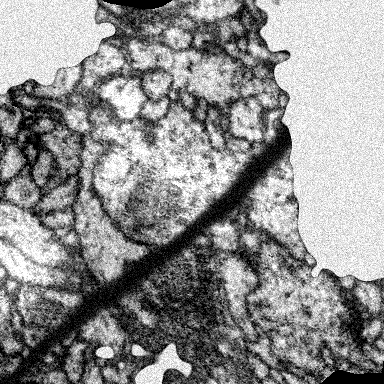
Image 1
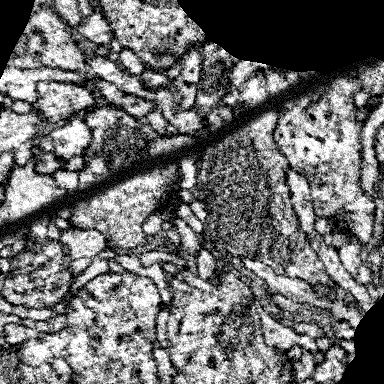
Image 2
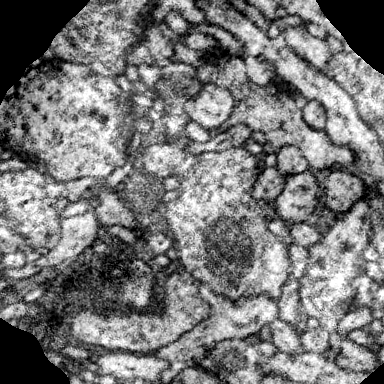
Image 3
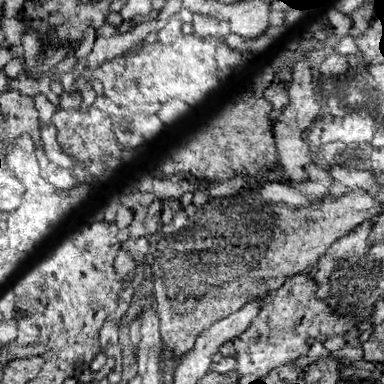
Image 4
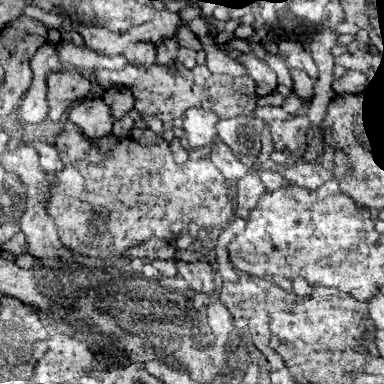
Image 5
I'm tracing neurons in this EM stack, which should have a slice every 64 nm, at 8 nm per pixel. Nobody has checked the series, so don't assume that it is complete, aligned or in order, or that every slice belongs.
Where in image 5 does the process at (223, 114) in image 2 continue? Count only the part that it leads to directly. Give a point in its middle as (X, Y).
(18, 245)

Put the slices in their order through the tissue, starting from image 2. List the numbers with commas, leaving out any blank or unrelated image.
2, 4, 5, 1, 3

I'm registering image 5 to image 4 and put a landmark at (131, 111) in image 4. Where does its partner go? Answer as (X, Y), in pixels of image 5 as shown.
(238, 116)

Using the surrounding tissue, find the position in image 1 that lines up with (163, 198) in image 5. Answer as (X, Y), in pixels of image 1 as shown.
(193, 178)

